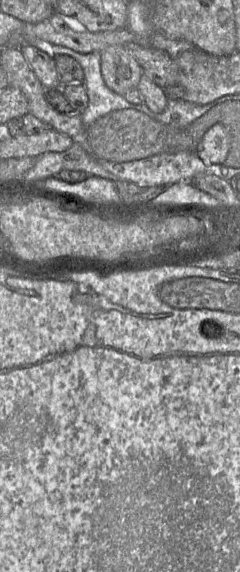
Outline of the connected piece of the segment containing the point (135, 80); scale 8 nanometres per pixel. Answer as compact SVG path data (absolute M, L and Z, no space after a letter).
M110 46L102 51L101 72L105 84L122 96L130 89L138 87L144 74L127 46Z

